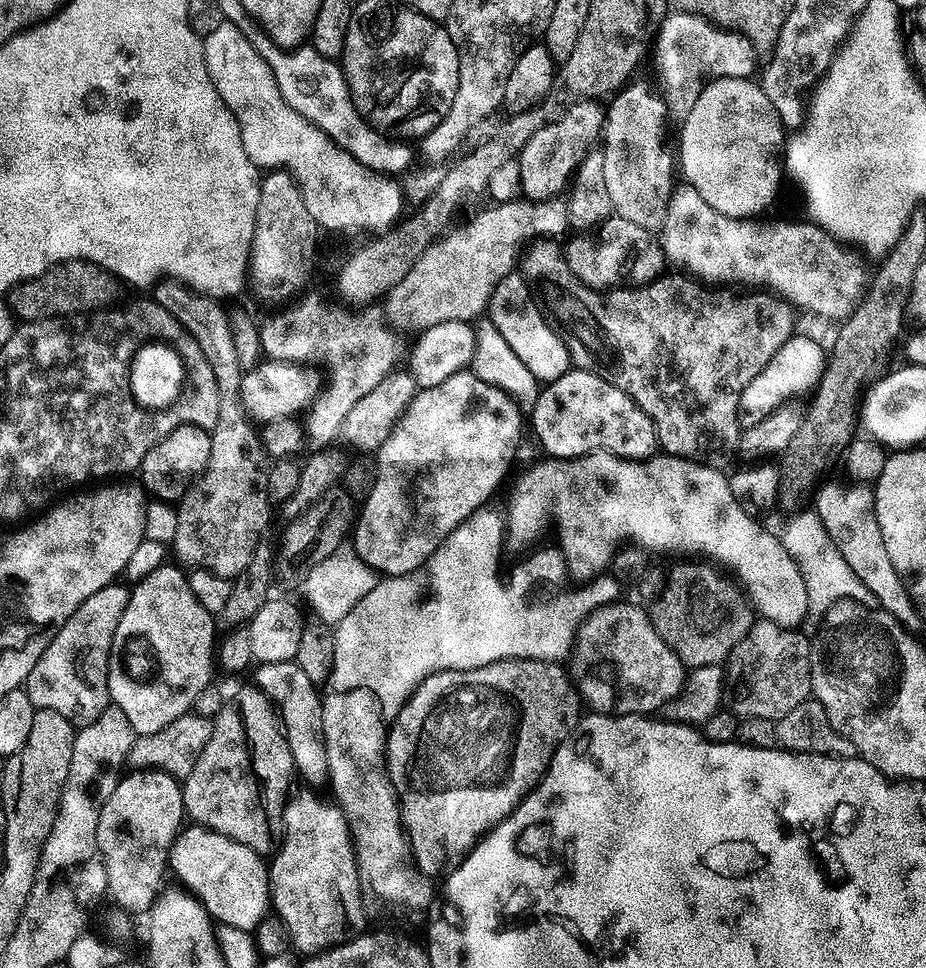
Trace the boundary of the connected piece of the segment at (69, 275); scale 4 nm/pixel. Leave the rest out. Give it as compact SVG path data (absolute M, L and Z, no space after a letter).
M64 260L40 276L23 280L8 294L8 307L17 321L49 320L105 311L117 303L122 284L111 272L89 260Z

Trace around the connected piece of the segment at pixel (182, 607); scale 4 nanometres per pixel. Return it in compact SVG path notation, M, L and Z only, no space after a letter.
M169 563L150 569L136 585L131 585L126 610L122 610L118 630L114 630L114 642L110 642L108 698L118 710L122 710L122 714L126 714L126 722L130 722L137 736L155 734L162 730L162 726L170 726L174 718L189 715L194 698L213 683L214 641L218 636L213 613L205 610L202 602L194 598L185 569Z

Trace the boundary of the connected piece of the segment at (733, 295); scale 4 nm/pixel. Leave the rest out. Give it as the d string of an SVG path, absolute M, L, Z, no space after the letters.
M536 238L527 245L522 256L522 275L525 282L531 287L531 293L535 297L537 307L540 308L542 318L569 351L572 368L581 368L590 374L598 374L598 378L610 382L610 386L618 386L618 390L625 392L650 417L652 425L656 427L657 445L667 455L677 456L683 460L693 460L695 464L705 464L711 468L727 469L727 464L731 462L732 456L734 460L740 446L742 431L740 395L742 390L746 390L750 378L762 374L766 362L770 362L770 358L774 358L774 354L778 354L778 350L782 350L782 346L794 335L795 328L792 328L796 324L795 318L792 317L794 309L787 300L767 290L733 290L728 286L712 287L688 274L676 274L680 276L661 274L659 278L643 286L621 286L611 290L591 288L581 283L574 274L574 270L570 270L570 266L564 260L561 245L552 238Z

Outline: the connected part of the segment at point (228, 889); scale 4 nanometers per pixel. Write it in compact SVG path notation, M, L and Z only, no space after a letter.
M188 826L173 842L168 863L171 873L175 873L182 880L180 882L183 887L199 900L217 925L238 926L242 930L252 932L263 922L265 916L269 915L268 864L265 857L250 850L250 846L242 846L242 842L234 842L222 834L211 832L208 828Z

